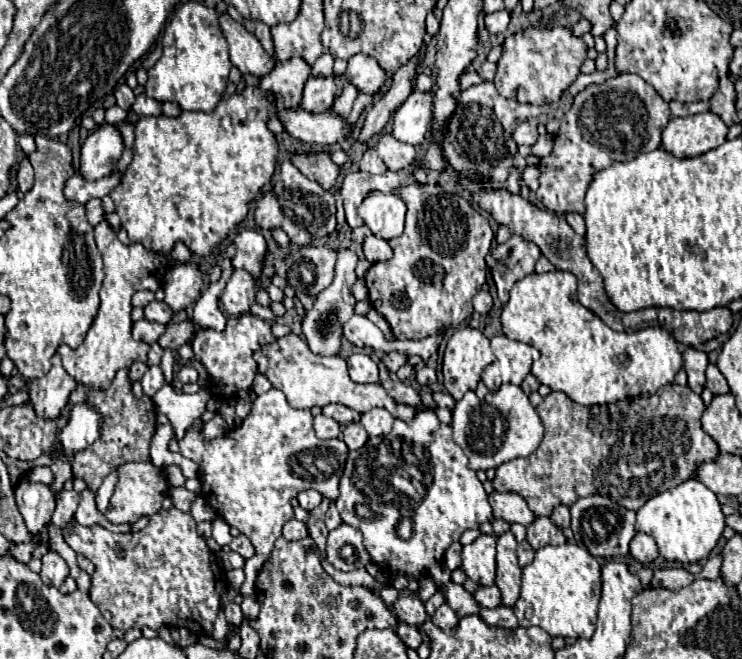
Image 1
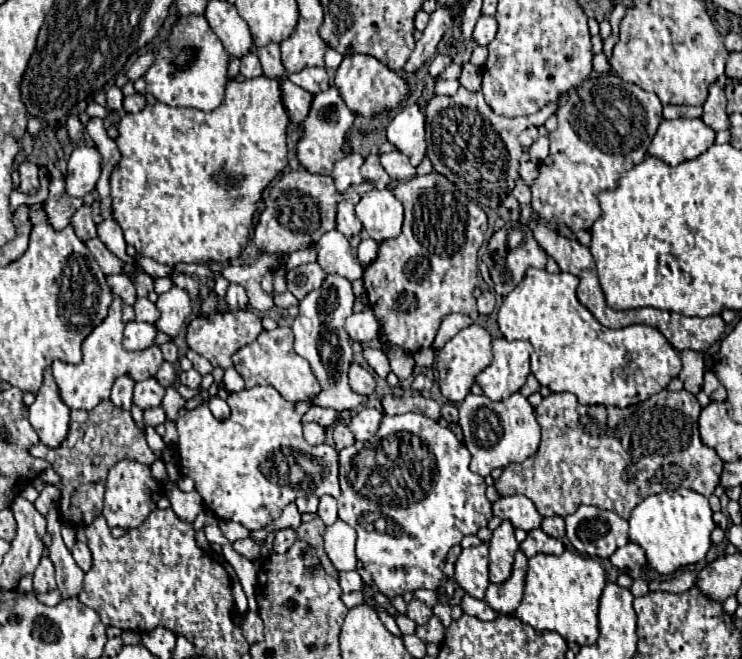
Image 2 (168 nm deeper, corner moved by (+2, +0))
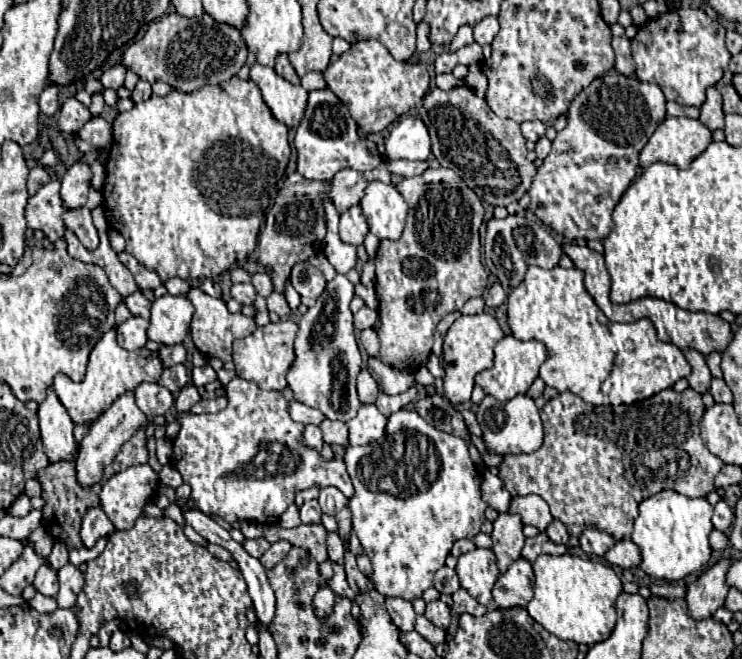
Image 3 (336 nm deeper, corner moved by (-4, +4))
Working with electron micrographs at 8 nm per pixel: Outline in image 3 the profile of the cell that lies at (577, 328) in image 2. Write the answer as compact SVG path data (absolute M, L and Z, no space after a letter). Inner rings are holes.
M528 268L522 284L508 296L508 324L516 338L534 338L546 346L548 358L540 366L546 386L558 392L570 390L594 406L640 402L690 374L682 350L662 342L648 318L632 324L610 322L586 292L584 274L578 268Z

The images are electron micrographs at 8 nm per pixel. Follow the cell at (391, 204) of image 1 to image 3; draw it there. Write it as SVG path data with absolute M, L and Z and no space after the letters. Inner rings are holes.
M370 182L364 190L364 198L360 200L362 212L368 220L370 232L384 240L398 240L408 214L408 205L402 194L384 182Z

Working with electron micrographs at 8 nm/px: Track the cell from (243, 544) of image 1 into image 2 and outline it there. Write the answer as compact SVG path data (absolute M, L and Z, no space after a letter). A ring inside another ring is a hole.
M252 538L236 540L232 546L234 546L234 550L236 550L240 556L244 556L244 558L248 558L248 560L256 560L256 558L260 556L260 544L256 544Z

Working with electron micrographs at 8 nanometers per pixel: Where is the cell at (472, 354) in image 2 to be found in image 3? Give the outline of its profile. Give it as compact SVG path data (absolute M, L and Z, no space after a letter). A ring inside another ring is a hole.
M476 314L476 316L460 316L448 330L444 338L444 396L452 404L462 404L470 400L474 388L474 376L494 364L494 346L502 338L502 330L494 316Z

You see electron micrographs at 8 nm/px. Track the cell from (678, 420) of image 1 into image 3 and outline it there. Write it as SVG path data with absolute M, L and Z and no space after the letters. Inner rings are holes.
M668 388L622 408L596 408L572 392L562 392L540 410L544 422L542 448L532 454L504 456L498 476L512 496L542 496L552 516L568 528L570 536L578 538L588 524L596 524L616 540L624 540L632 534L638 504L644 498L660 490L676 490L696 498L708 496L716 488L714 478L724 462L700 438L702 414L702 396L692 388L684 392ZM694 448L696 474L680 476L678 462L684 454L690 456Z

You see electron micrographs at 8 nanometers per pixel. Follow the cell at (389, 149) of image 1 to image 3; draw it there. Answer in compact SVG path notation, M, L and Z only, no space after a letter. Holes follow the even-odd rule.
M388 160L388 170L404 178L418 176L428 168L428 162L410 162L410 160Z

